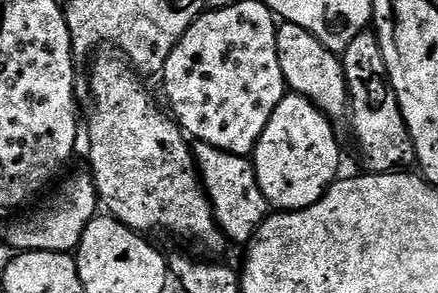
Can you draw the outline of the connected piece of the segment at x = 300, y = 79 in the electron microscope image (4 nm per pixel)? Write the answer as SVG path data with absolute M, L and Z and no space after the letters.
M280 22L276 26L277 57L281 61L281 73L288 88L294 94L305 97L331 121L348 114L349 100L347 82L343 76L343 61L336 52L331 51L313 33L301 29L301 25Z

